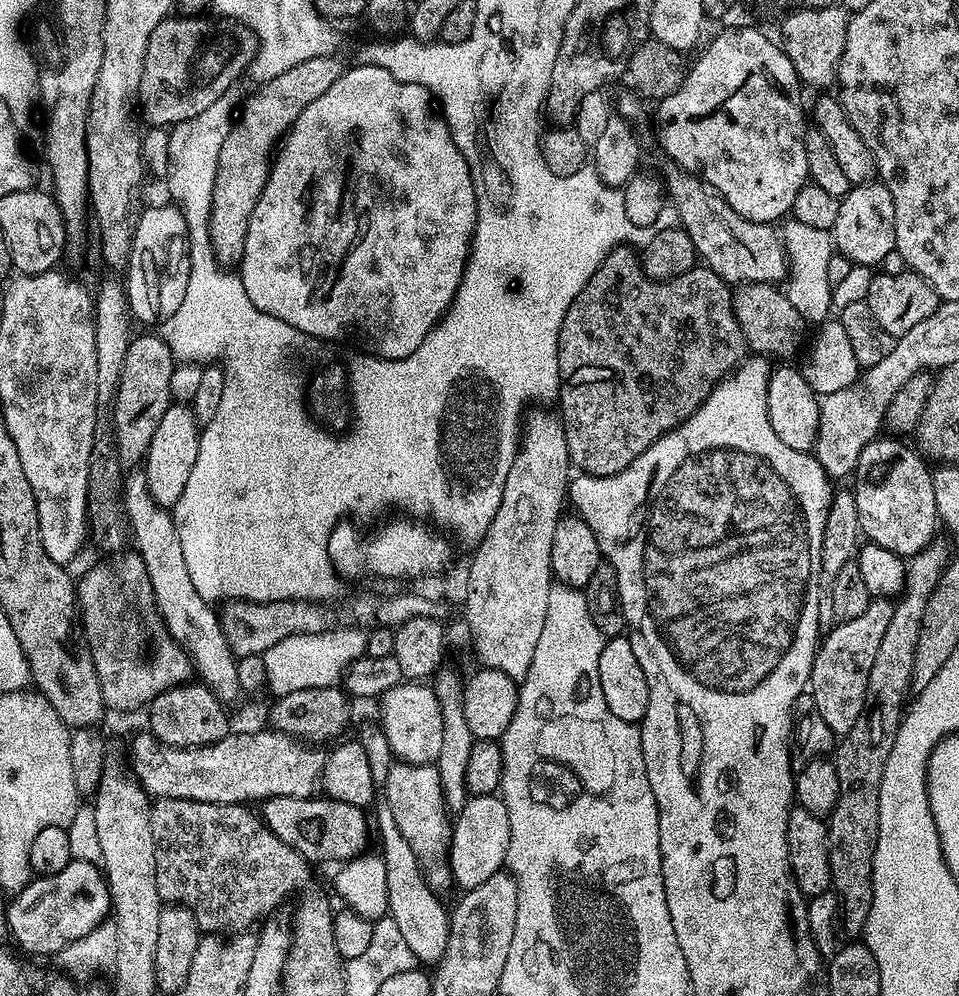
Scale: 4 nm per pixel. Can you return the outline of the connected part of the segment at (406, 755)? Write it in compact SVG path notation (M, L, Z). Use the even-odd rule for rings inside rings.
M401 682L384 693L379 701L382 725L393 757L407 764L431 764L442 747L442 710L431 687L424 682Z

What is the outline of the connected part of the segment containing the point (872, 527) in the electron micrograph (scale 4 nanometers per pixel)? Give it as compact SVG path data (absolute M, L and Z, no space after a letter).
M900 438L884 439L871 440L858 457L854 473L858 522L861 533L871 543L910 558L938 536L932 472L927 468L925 457L915 447L907 448Z

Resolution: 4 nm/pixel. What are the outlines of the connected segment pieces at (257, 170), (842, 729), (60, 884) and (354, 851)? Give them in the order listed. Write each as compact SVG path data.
M333 54L322 58L310 58L306 62L298 62L290 70L278 74L273 81L259 85L252 97L243 101L238 112L238 119L233 123L226 140L222 143L222 150L218 157L217 177L214 178L213 204L209 216L209 236L212 252L216 256L217 264L221 266L239 265L244 247L246 246L246 230L250 214L254 214L254 206L266 186L268 171L272 169L274 153L283 141L287 131L306 106L316 103L321 94L326 94L334 82L346 71L346 64L340 61L339 55Z
M869 599L866 610L862 610L858 618L837 623L836 627L819 641L810 677L811 703L837 737L846 735L850 726L858 722L858 714L862 714L870 666L874 666L874 657L878 655L878 645L886 635L886 626L890 626L893 607L891 599Z
M73 858L66 870L58 870L58 874L36 876L28 881L21 892L11 897L12 904L8 909L8 932L16 939L16 944L24 952L33 952L36 956L59 954L67 944L74 943L78 938L89 936L97 926L105 923L113 911L112 895L108 892L108 881L104 873L95 863L88 860Z
M271 796L263 801L258 808L265 826L278 838L289 844L296 851L301 852L304 859L309 862L315 860L336 860L343 862L351 860L353 856L367 853L368 848L368 826L370 830L370 816L363 807L358 804L347 804L341 800L331 798L290 798L289 796Z

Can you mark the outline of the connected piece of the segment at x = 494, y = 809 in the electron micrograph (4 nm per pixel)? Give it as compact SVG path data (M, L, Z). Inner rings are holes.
M490 794L467 798L455 815L449 844L449 864L455 885L468 891L501 871L507 861L509 840L510 822L503 797Z

